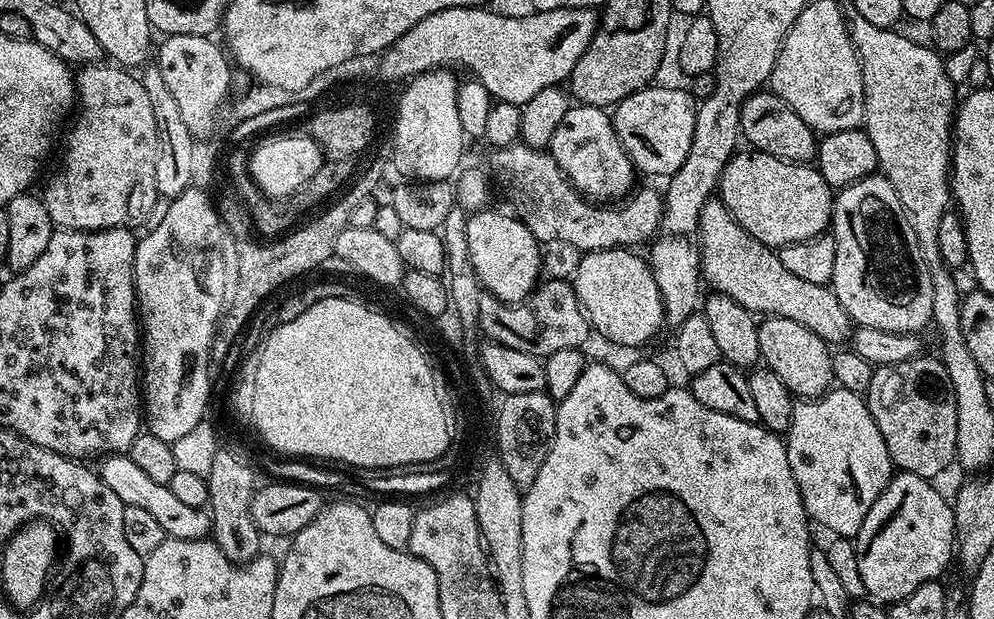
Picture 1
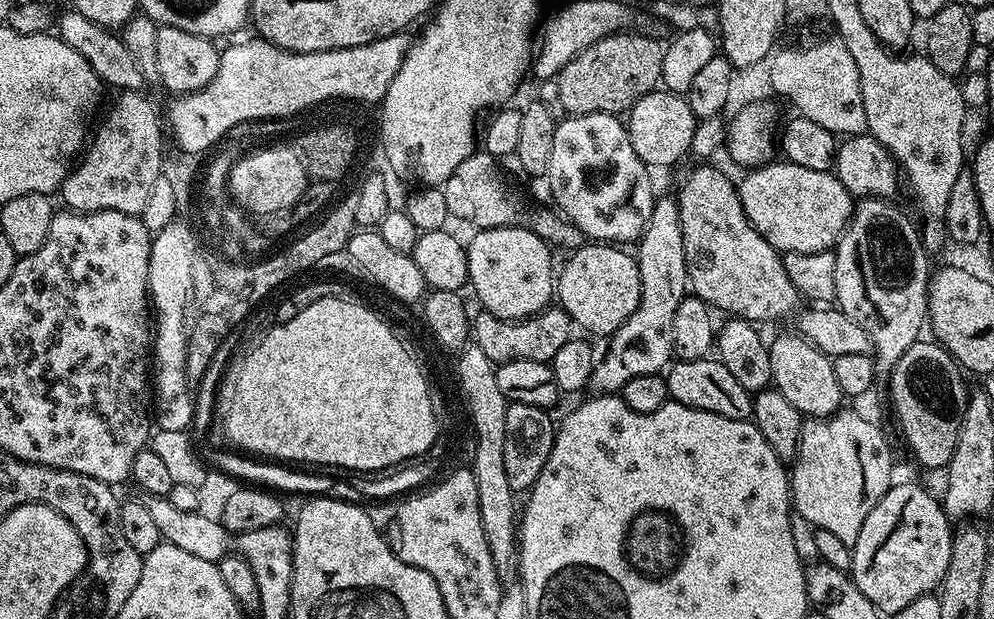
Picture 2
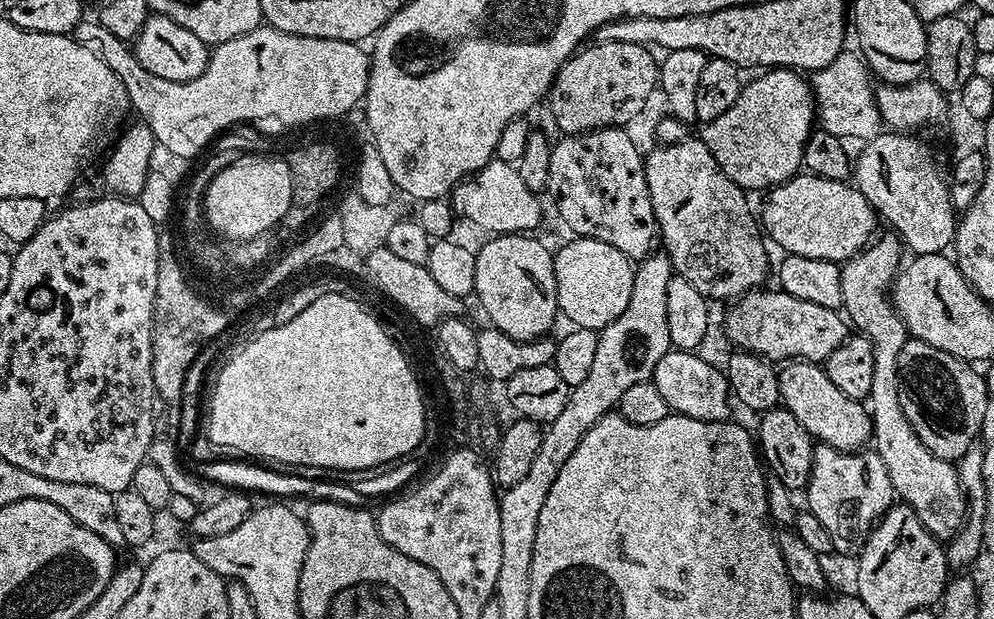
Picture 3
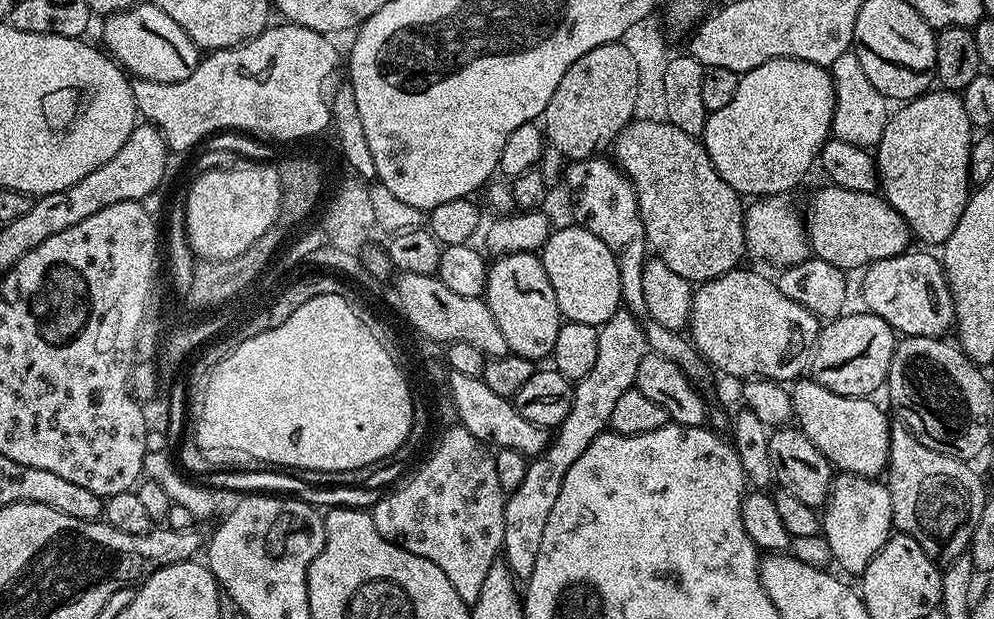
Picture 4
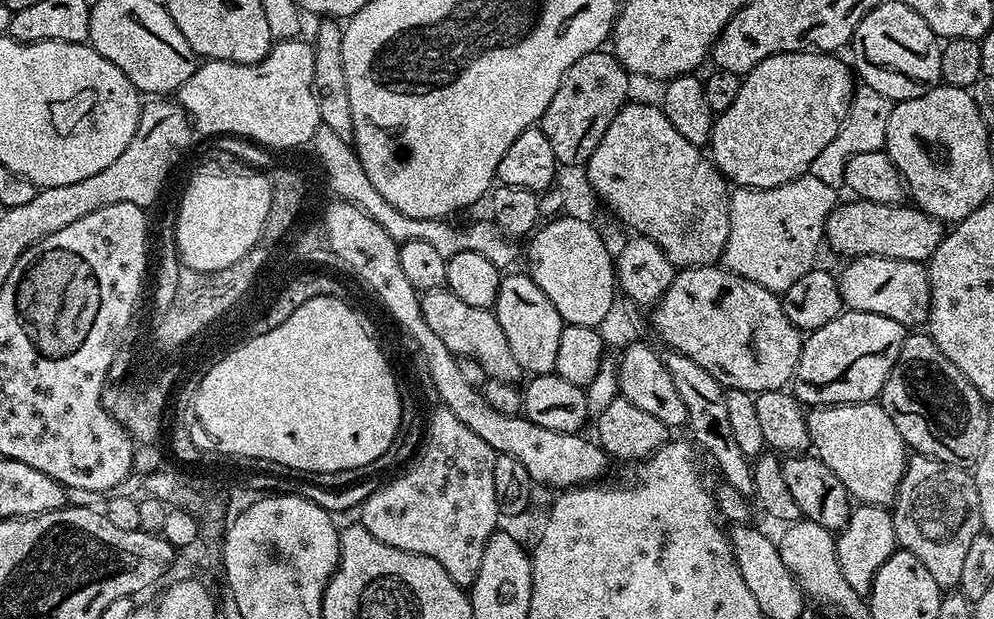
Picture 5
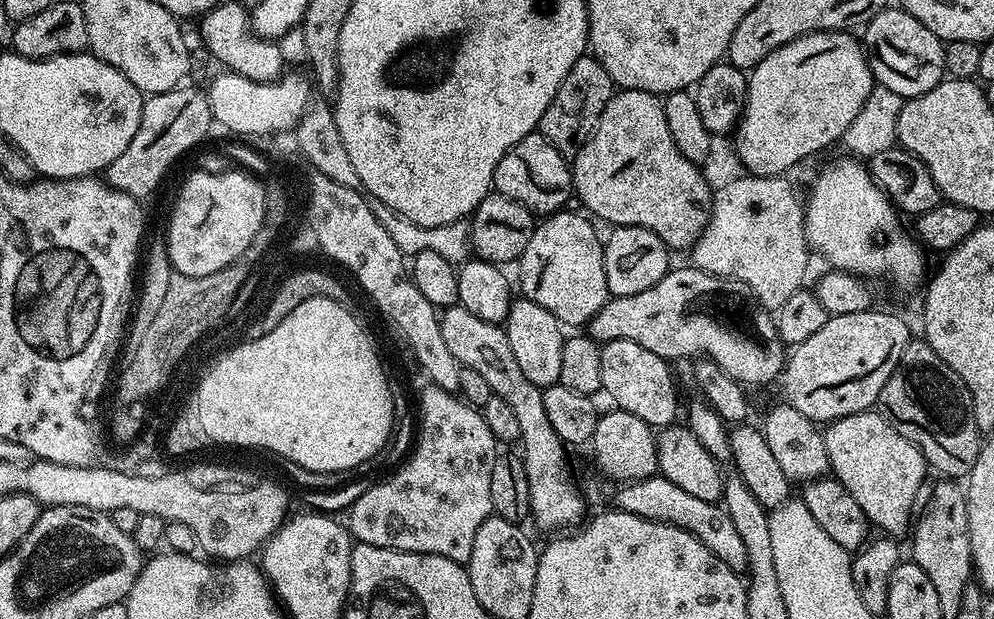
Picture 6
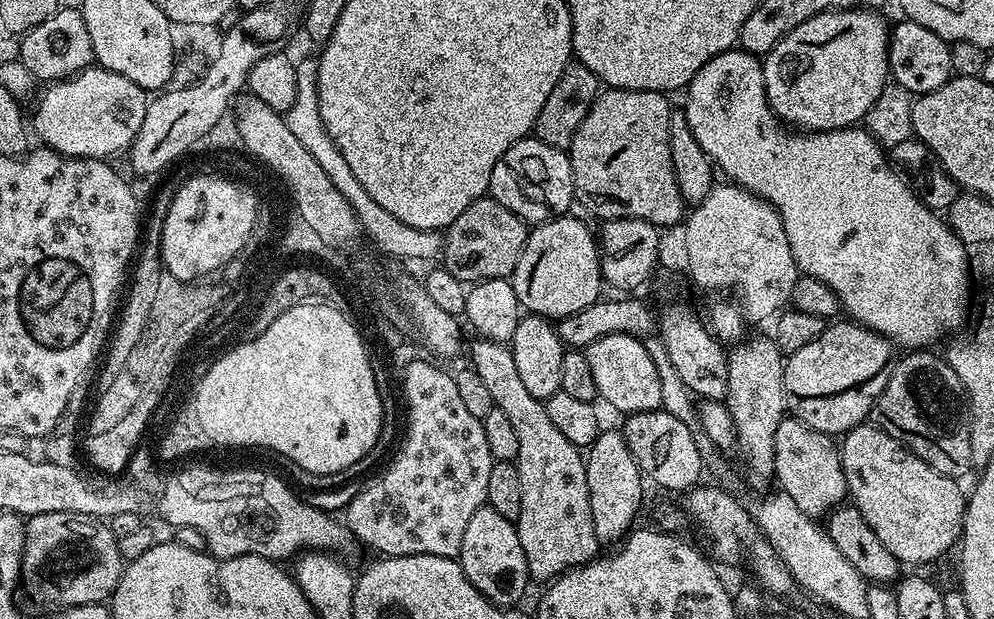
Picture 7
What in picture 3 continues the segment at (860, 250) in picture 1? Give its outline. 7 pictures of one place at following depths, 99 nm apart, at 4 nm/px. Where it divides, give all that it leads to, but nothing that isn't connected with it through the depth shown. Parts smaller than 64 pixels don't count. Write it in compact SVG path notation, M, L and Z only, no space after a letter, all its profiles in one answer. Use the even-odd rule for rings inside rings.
M895 234L887 235L881 235L859 256L843 261L840 270L842 308L855 331L867 336L874 350L874 379L870 381L870 394L866 397L872 418L874 450L890 474L895 495L911 506L930 534L947 542L958 534L968 516L968 499L962 490L959 467L953 461L938 458L938 454L931 452L922 438L914 434L914 426L910 426L910 418L906 418L898 398L898 354L902 354L902 346L910 337L890 299L892 281L902 268L902 241Z

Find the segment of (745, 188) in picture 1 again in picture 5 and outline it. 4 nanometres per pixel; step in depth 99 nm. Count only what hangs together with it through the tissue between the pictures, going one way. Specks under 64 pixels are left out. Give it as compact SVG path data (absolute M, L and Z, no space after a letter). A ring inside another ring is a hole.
M859 198L849 201L849 204L837 203L824 224L827 247L841 252L844 258L885 256L927 262L946 235L945 225L941 221L907 203L879 204Z

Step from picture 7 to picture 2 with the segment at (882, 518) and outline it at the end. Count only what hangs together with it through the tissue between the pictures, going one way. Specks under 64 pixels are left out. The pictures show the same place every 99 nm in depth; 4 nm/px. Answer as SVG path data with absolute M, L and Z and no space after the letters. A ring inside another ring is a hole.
M791 335L780 336L776 341L771 341L768 353L772 384L791 402L794 410L798 410L805 418L832 416L841 411L840 400L843 401L845 395L838 386L838 378L834 378L833 357L818 350L804 336Z

